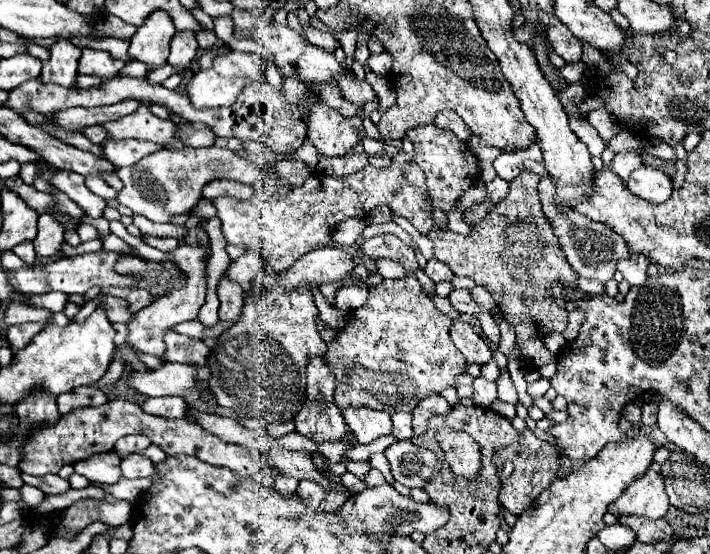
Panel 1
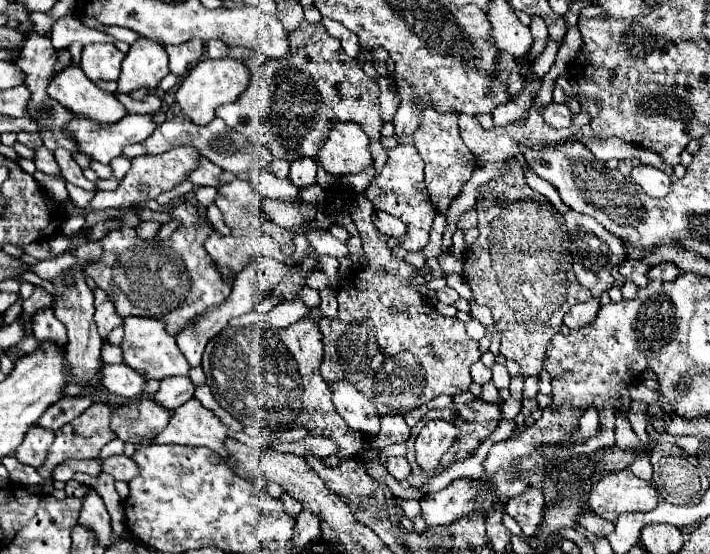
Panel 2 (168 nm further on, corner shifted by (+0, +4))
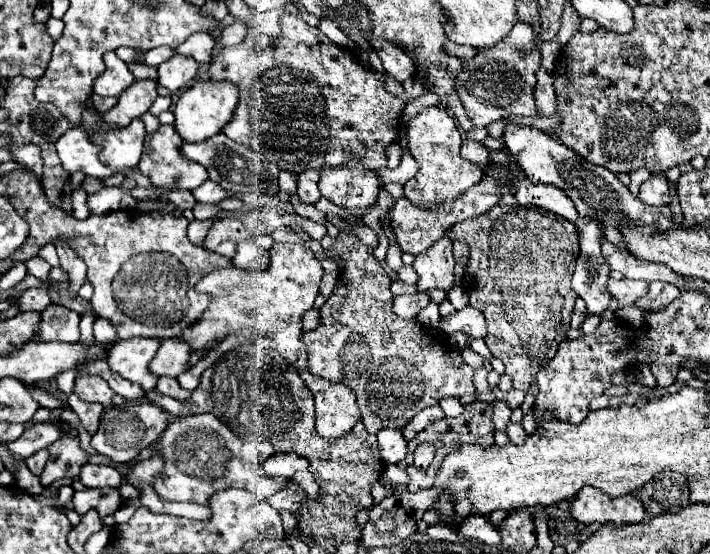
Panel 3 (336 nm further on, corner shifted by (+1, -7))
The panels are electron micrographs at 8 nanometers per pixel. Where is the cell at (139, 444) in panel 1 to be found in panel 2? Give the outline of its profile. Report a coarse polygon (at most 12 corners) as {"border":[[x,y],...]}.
{"border":[[146,397],[116,403],[110,427],[124,443],[156,437],[170,411]]}

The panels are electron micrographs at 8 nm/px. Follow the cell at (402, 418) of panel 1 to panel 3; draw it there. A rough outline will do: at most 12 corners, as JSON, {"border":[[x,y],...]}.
{"border":[[399,428],[377,432],[385,462],[405,460],[407,442]]}

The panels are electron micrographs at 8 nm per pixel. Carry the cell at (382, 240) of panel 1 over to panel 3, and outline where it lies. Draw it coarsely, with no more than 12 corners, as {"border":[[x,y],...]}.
{"border":[[357,236],[313,376],[355,392],[367,432],[403,428],[475,372],[447,334],[393,312],[391,276]]}

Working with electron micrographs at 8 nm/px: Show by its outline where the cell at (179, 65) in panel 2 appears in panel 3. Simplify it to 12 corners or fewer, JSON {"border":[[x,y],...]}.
{"border":[[175,54],[157,68],[159,84],[171,92],[197,76],[193,56]]}

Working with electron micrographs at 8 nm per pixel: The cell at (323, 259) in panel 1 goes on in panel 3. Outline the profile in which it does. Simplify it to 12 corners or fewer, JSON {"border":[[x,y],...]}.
{"border":[[183,338],[161,342],[151,370],[177,378],[189,370],[191,346]]}

